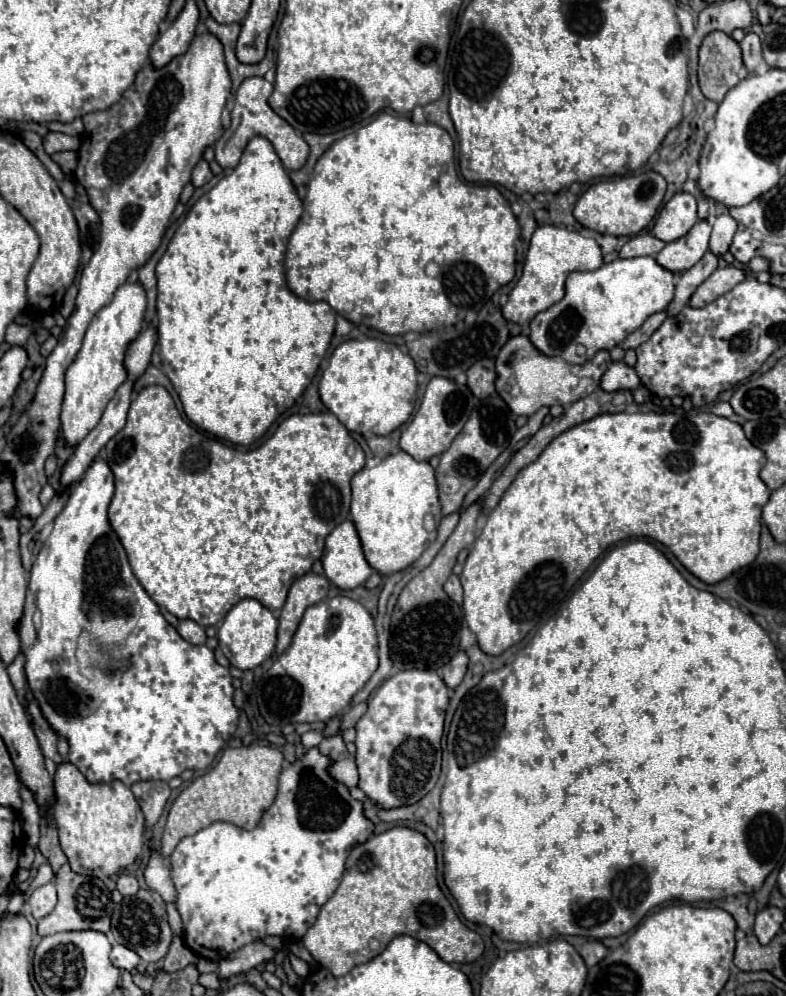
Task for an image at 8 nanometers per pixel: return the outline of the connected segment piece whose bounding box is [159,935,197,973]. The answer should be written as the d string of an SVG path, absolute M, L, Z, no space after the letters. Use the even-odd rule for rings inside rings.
M175 935L167 955L159 961L159 971L161 973L175 973L175 971L181 971L187 965L195 965L195 963L197 963L197 955L189 947L185 947L185 943L181 941L179 935Z

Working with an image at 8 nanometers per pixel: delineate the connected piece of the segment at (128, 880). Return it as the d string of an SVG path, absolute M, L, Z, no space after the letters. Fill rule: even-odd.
M119 875L117 879L117 889L123 897L133 897L137 891L139 891L139 883L135 877L131 875Z

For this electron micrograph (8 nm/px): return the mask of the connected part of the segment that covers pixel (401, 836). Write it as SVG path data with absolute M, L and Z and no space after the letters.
M395 827L381 835L373 835L369 837L369 841L357 845L349 853L341 885L323 905L315 925L309 927L309 931L305 933L303 945L321 967L325 967L331 975L341 977L347 975L353 967L375 959L379 953L385 951L391 939L399 935L409 935L417 941L427 943L447 963L475 963L483 955L483 939L461 923L451 903L437 885L433 845L425 839L425 835L407 827Z

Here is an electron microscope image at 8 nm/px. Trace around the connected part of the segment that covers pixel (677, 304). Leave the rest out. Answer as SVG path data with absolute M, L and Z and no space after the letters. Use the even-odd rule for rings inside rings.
M707 251L695 267L691 267L691 269L685 271L685 273L681 273L681 275L677 277L677 283L675 283L675 297L673 297L673 301L669 303L669 307L667 307L667 315L677 315L677 313L689 303L691 295L695 293L695 289L697 289L715 269L717 269L717 257L715 257L711 251Z

